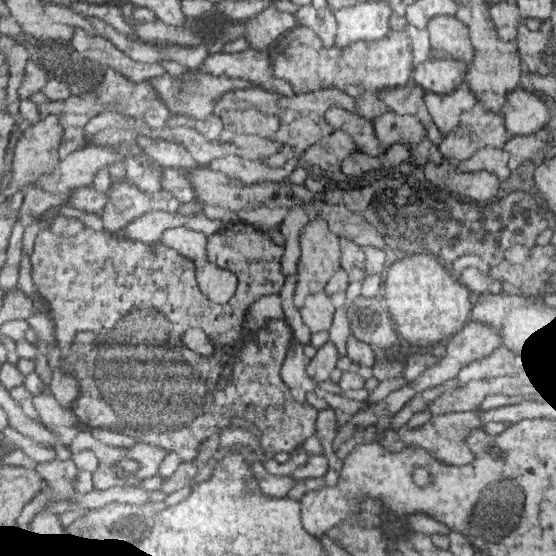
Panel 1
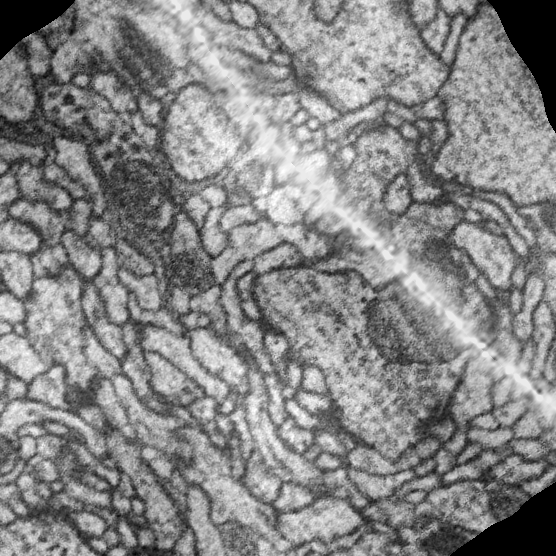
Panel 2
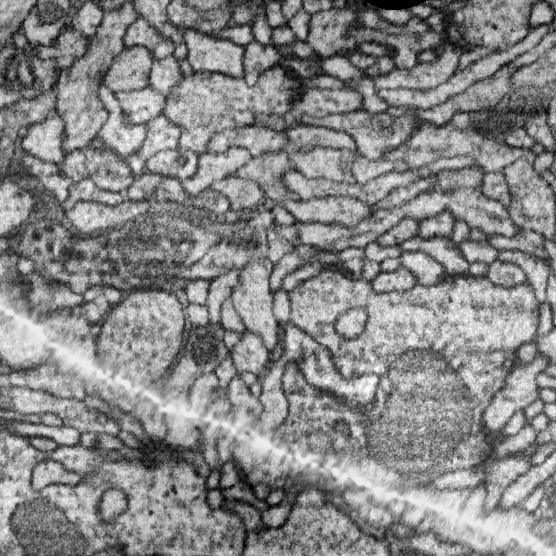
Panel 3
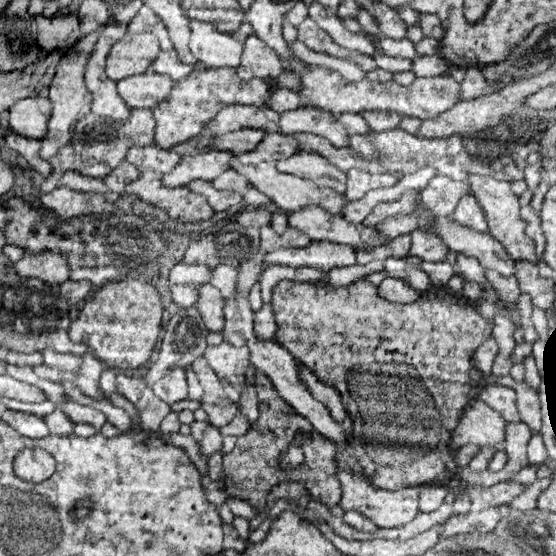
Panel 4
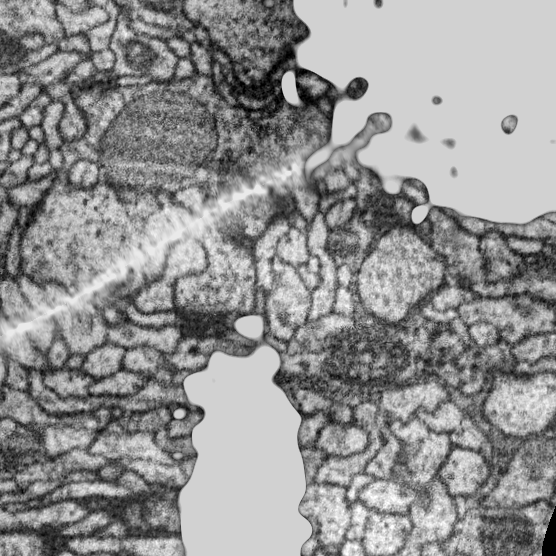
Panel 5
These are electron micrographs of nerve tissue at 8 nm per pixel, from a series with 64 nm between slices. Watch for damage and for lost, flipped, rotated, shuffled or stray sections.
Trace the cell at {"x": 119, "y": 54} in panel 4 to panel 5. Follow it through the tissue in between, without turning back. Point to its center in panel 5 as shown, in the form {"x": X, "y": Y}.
{"x": 385, "y": 535}

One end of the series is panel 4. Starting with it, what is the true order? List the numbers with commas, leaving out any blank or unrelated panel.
4, 2, 3, 1, 5

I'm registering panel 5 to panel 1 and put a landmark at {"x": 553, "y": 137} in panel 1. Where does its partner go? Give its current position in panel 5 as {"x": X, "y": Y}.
{"x": 502, "y": 451}

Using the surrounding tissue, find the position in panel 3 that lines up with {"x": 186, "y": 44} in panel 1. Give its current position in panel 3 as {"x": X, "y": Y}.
{"x": 392, "y": 86}

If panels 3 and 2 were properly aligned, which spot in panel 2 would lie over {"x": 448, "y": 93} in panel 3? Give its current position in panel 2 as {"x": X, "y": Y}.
{"x": 188, "y": 523}

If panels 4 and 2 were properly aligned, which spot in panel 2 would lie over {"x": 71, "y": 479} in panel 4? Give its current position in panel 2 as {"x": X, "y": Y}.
{"x": 300, "y": 0}

